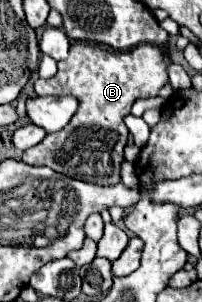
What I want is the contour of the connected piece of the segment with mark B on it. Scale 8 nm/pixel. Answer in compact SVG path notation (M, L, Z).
M72 43L68 59L58 61L58 73L52 79L38 79L34 89L36 95L76 95L80 99L80 111L62 131L46 135L42 143L24 151L22 161L28 165L52 167L84 183L120 183L122 151L128 141L124 115L130 113L136 99L156 97L166 83L168 63L158 45L142 43L128 51L110 51L98 45Z

